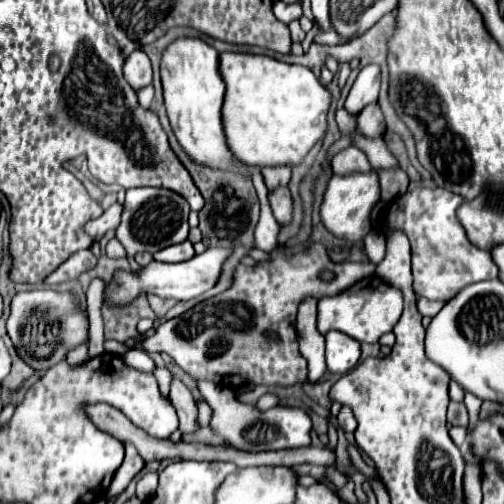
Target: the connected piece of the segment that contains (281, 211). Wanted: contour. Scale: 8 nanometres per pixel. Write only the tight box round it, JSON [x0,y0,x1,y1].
[268,186,292,224]

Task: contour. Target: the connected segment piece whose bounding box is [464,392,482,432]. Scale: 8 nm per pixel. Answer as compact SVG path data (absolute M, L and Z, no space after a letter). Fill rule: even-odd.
M469 392L465 393L464 404L468 408L469 425L467 431L470 432L478 421L478 412L480 412L480 400L476 396L472 396Z

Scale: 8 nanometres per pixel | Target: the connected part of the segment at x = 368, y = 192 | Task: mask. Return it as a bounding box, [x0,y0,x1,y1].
[320,170,380,242]

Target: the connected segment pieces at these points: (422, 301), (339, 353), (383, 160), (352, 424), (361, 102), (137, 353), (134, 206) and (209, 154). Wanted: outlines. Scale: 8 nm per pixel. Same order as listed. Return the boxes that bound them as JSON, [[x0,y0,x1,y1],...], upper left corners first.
[[418,298,446,316],[326,332,360,374],[354,136,398,168],[338,406,356,432],[346,64,380,116],[124,348,154,372],[116,188,188,256],[160,38,234,168]]

